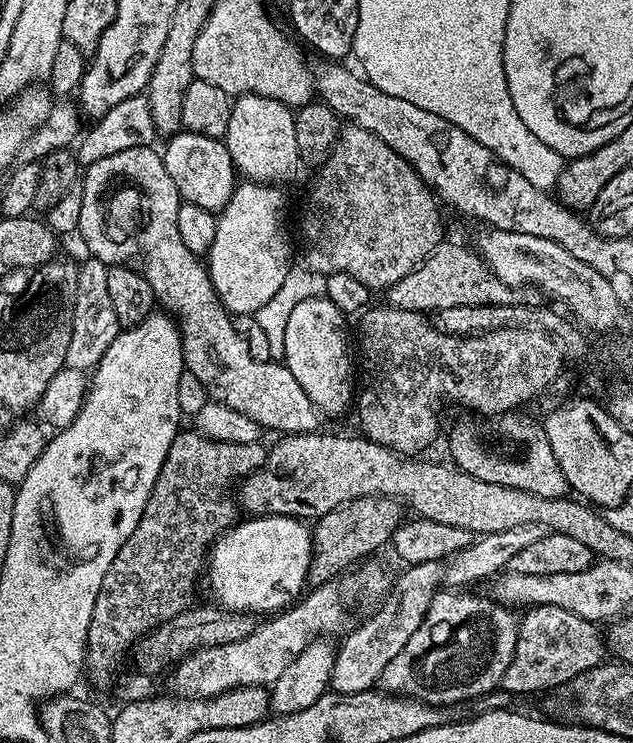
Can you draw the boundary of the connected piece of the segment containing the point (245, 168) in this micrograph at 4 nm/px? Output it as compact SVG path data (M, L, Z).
M253 92L248 96L235 97L230 110L230 126L226 126L226 134L222 139L230 150L232 164L245 181L275 185L280 182L276 180L286 179L296 167L301 167L302 161L298 154L298 142L294 135L293 109L274 98L266 98Z

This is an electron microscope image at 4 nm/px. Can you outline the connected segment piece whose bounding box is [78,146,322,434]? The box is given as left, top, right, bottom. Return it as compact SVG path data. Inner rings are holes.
M134 146L130 150L118 150L118 154L98 158L98 162L83 169L82 218L78 218L78 236L84 239L91 259L101 260L109 266L129 268L150 282L150 290L154 290L159 307L174 318L180 329L185 369L202 382L215 403L230 406L230 410L238 410L238 414L246 414L246 418L254 418L261 429L268 431L269 428L275 434L317 431L321 427L322 413L310 398L306 398L306 390L298 386L287 366L283 362L250 358L246 342L242 342L238 330L234 330L232 316L216 295L205 261L197 253L186 250L186 242L182 242L182 234L178 234L181 203L178 186L174 186L174 178L170 178L166 170L163 155L155 147Z

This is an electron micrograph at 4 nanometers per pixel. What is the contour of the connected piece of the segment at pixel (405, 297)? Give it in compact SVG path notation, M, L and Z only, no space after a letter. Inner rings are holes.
M442 242L416 268L387 288L387 303L394 308L425 314L439 314L450 306L532 306L537 303L537 289L531 286L511 288L486 266L479 252L469 245L468 248L464 244Z

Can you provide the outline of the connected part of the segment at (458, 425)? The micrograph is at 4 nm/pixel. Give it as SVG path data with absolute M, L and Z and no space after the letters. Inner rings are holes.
M464 414L461 420L452 424L448 432L448 452L451 463L460 471L474 478L482 478L482 482L490 482L498 486L510 486L514 490L522 490L530 494L538 494L542 498L558 498L568 496L570 489L566 482L566 474L562 474L562 466L558 466L558 458L554 458L554 450L550 450L550 438L546 438L543 427L520 414L501 414L491 420L479 414Z

